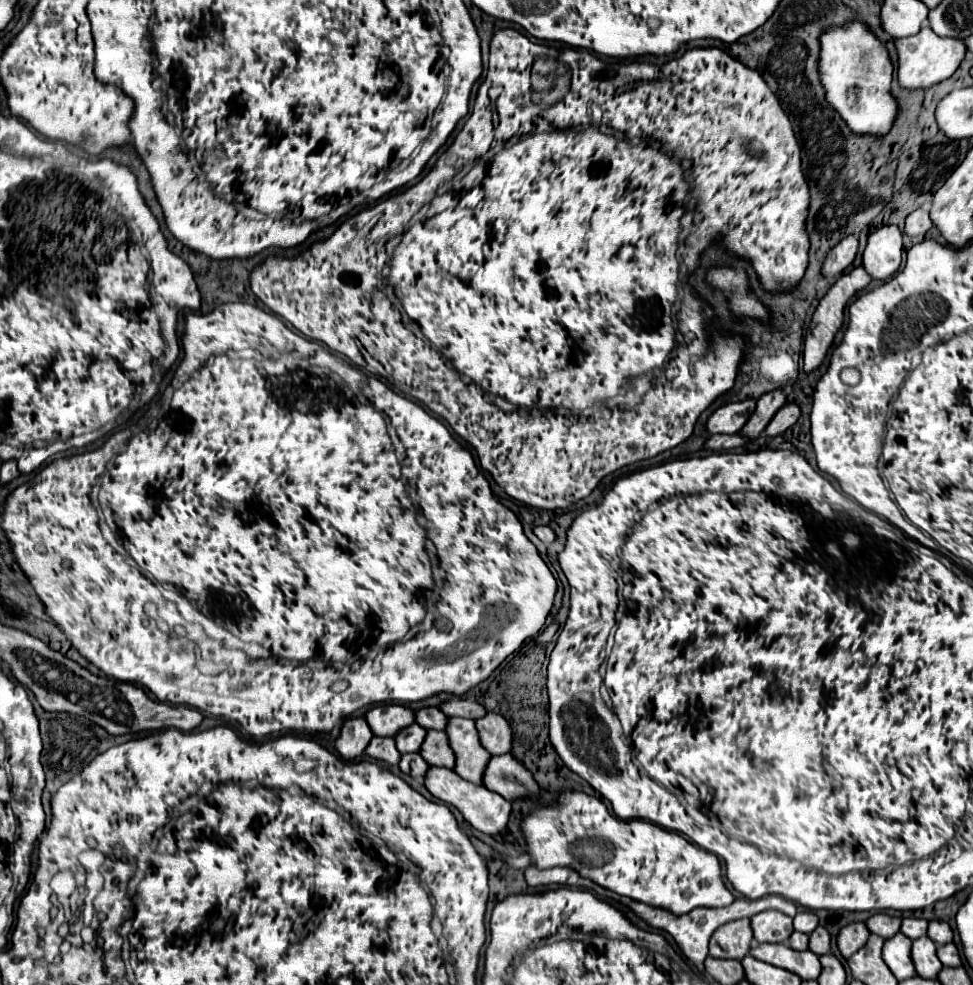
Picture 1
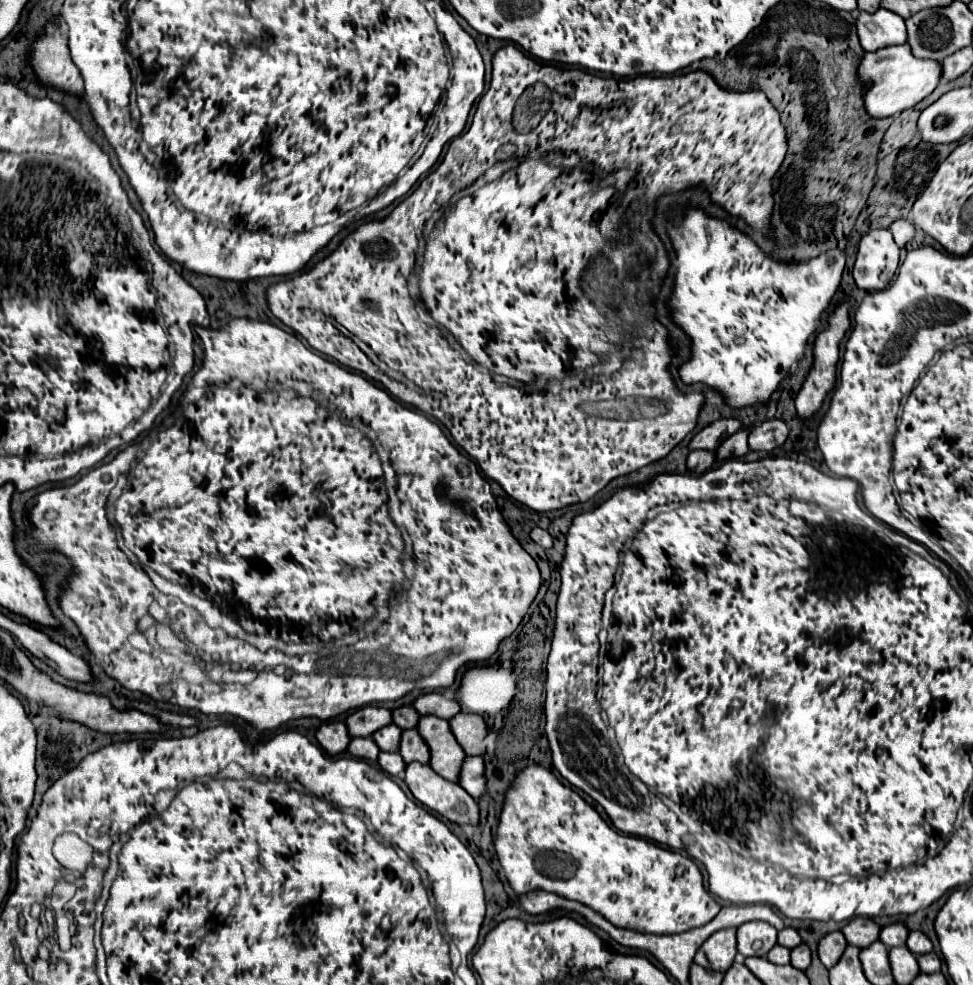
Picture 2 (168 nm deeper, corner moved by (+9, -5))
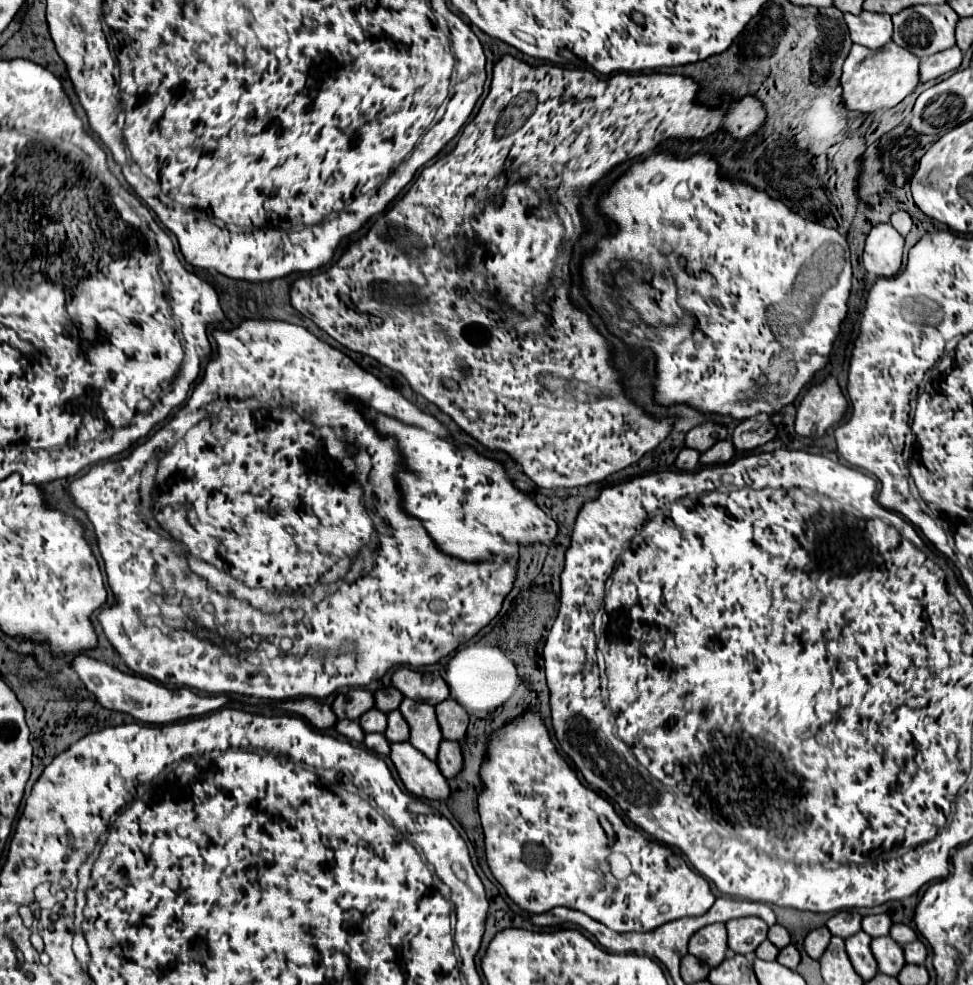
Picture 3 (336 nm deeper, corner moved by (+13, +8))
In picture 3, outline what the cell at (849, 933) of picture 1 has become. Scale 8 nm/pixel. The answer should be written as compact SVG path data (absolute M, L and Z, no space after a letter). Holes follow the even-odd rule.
M819 927L819 929L813 929L807 937L805 937L805 943L803 943L803 949L805 953L811 957L811 959L819 959L823 955L823 951L827 949L831 941L831 933L827 927Z

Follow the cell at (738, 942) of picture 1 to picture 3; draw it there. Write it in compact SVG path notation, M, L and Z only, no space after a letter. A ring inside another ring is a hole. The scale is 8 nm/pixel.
M713 923L699 929L689 939L689 953L707 963L709 967L717 967L727 953L727 929L723 923Z

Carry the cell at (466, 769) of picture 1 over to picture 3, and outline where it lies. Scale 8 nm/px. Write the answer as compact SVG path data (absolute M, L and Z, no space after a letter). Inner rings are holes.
M405 697L399 705L399 711L409 725L409 743L419 749L427 759L435 761L439 743L443 739L439 723L435 719L435 707Z

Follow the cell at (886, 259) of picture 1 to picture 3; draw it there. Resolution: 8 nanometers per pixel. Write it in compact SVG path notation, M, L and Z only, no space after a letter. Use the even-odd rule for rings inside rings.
M889 223L875 225L865 241L863 267L879 277L893 277L903 261L903 245L905 239Z

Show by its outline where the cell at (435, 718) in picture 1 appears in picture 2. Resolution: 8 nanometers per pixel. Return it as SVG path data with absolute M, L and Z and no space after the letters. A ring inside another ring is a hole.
M401 706L401 708L393 710L393 724L397 724L403 730L417 728L417 718L419 718L419 714L413 706Z

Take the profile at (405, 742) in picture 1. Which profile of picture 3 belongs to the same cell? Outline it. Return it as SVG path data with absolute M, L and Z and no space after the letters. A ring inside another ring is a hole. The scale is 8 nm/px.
M375 707L369 709L365 715L361 715L359 725L365 733L383 733L387 725L387 715L383 711L377 711Z

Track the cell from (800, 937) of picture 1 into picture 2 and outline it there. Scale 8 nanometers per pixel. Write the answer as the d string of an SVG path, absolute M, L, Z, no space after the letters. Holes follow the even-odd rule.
M779 944L767 954L767 958L773 962L773 964L789 964L789 948L781 948Z

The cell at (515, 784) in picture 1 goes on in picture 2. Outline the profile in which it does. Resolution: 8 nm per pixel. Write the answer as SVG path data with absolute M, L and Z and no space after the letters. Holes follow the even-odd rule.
M465 758L461 768L459 786L465 788L475 800L481 800L481 796L487 792L487 778L485 778L485 762L483 758Z

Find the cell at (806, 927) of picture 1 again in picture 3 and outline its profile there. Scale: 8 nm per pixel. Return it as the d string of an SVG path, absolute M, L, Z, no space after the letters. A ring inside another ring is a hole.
M773 925L773 927L769 929L767 939L769 939L777 949L783 949L785 945L789 945L789 933L787 933L787 929L781 927L781 925Z

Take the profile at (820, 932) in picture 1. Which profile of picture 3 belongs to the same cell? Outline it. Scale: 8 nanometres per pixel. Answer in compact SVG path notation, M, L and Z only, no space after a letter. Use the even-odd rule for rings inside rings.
M787 945L785 949L779 951L777 963L785 965L787 969L797 969L797 965L799 965L799 951L793 945Z

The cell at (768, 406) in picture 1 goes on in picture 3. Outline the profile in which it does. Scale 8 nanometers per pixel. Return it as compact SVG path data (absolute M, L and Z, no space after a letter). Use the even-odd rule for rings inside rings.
M727 439L727 441L719 441L715 443L715 447L711 447L709 451L701 453L701 459L699 463L701 465L721 465L721 463L729 463L735 455L735 447L733 443Z

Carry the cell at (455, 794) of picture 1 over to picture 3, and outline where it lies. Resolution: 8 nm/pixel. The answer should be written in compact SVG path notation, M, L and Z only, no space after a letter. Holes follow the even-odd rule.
M391 743L389 753L405 789L417 797L443 801L449 797L449 783L437 765L421 755L411 743Z

